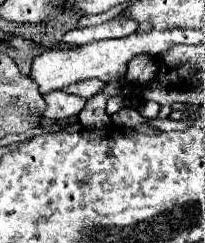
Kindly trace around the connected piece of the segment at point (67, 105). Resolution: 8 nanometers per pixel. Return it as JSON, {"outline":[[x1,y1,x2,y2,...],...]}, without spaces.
{"outline":[[54,91,50,95,44,97,46,99,46,117,48,119,64,119,64,117,72,117,78,115,86,101,78,99,76,95,70,95,66,91]]}

